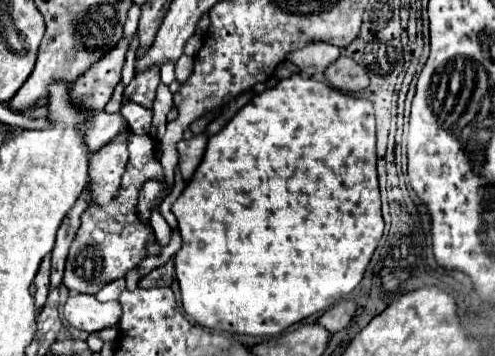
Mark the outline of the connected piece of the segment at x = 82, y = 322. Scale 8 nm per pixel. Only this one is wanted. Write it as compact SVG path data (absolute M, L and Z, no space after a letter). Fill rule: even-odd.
M72 294L64 304L64 318L78 330L88 334L114 328L120 322L120 302L98 302L90 294Z

